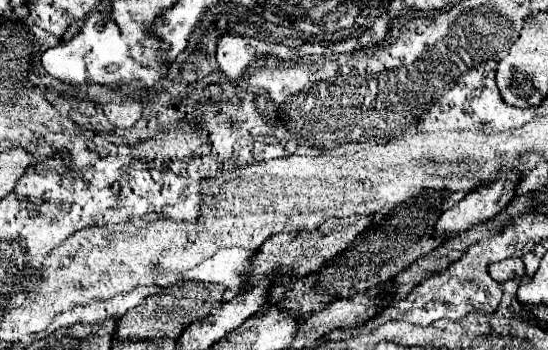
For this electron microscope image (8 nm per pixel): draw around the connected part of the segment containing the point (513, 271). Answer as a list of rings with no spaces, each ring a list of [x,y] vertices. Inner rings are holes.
[[[518,257],[504,259],[502,263],[492,263],[488,267],[488,273],[498,283],[508,281],[508,279],[522,279],[524,277],[524,263]]]

